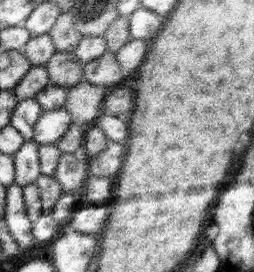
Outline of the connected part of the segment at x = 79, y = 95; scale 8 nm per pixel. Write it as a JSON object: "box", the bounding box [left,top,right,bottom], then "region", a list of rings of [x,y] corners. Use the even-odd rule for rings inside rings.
{"box":[63,80,110,123],"region":[[[87,80],[66,90],[67,102],[63,107],[77,123],[91,123],[104,113],[104,100],[110,89],[94,86]]]}

